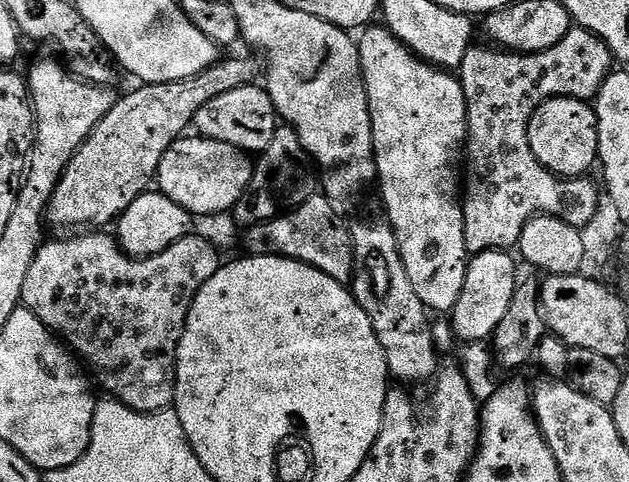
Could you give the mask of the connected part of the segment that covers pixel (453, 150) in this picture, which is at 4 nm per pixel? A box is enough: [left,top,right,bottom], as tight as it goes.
[357,28,468,314]

